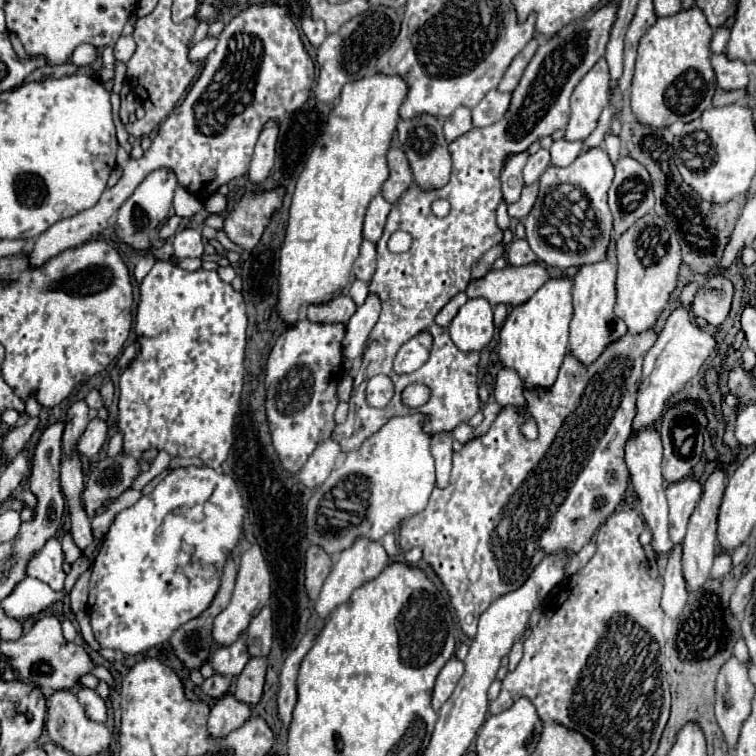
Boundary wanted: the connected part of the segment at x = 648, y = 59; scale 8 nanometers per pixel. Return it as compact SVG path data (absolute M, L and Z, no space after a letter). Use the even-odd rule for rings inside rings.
M689 7L669 17L657 17L641 37L637 51L631 109L639 123L665 127L675 121L693 121L711 107L717 89L715 71L709 63L711 37L713 29L707 25L699 7Z

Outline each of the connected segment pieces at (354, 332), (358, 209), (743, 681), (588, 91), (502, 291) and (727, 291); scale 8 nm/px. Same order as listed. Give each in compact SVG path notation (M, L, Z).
M369 295L363 305L357 307L355 315L347 321L345 339L343 339L343 357L345 357L345 369L351 369L357 357L363 353L365 341L373 329L373 325L379 319L381 303L377 295Z
M371 75L347 83L339 95L339 103L327 117L325 133L313 147L293 193L293 203L289 209L289 225L285 241L281 247L281 267L279 267L279 303L277 311L285 323L295 323L301 309L309 303L329 301L335 293L343 291L351 281L351 265L359 255L359 245L363 241L363 217L369 201L381 193L383 183L389 177L387 149L391 145L393 133L399 121L399 103L407 97L407 83L399 75Z
M731 657L719 671L715 683L715 717L729 749L737 745L743 719L751 715L755 685L749 681L749 665Z
M599 59L571 95L571 119L565 133L567 141L587 139L597 127L597 119L609 99L609 83L607 61Z
M537 265L491 269L481 279L471 279L465 293L467 297L485 297L491 305L521 305L525 303L545 281L549 279L547 271Z
M711 277L695 295L695 317L703 317L709 325L721 325L731 309L733 283L727 277Z

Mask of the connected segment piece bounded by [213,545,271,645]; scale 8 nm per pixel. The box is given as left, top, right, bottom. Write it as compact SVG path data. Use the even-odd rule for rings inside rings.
M251 545L241 555L239 571L237 571L237 581L235 581L235 589L233 589L233 597L231 597L229 605L215 617L213 639L217 641L217 645L229 645L229 643L233 643L237 639L237 635L247 629L247 625L253 619L253 615L269 601L269 597L271 597L271 573L269 573L269 569L265 565L265 559L261 555L261 547L259 545Z

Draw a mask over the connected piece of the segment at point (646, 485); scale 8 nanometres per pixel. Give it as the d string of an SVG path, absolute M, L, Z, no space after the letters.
M651 427L651 431L639 431L639 435L631 435L625 447L625 463L631 473L631 483L635 493L639 495L639 505L641 505L641 515L647 523L647 527L653 533L653 549L661 553L669 553L673 549L673 541L669 539L667 533L667 499L665 499L665 487L663 487L663 475L661 475L661 457L663 457L663 447L661 439L657 433L657 427Z

